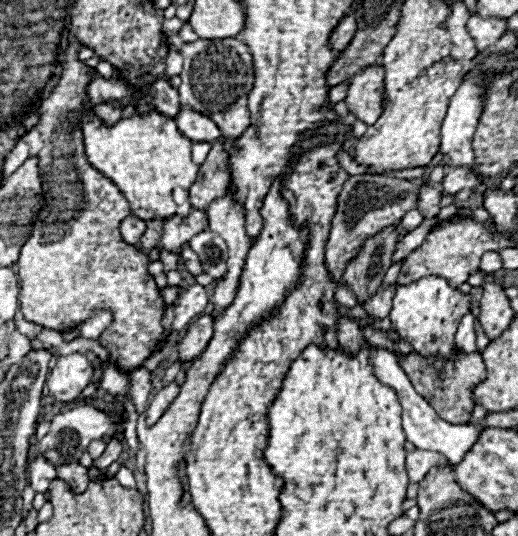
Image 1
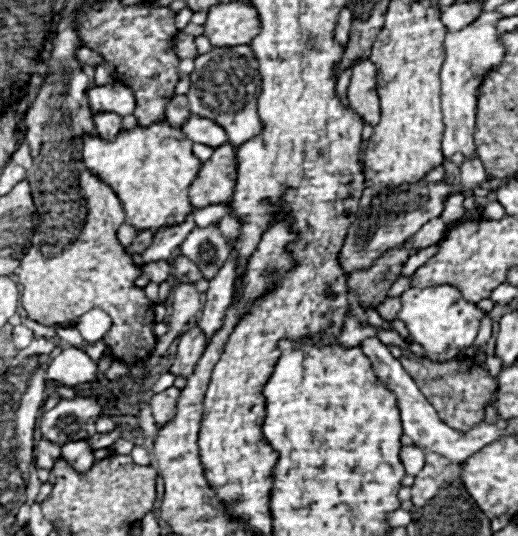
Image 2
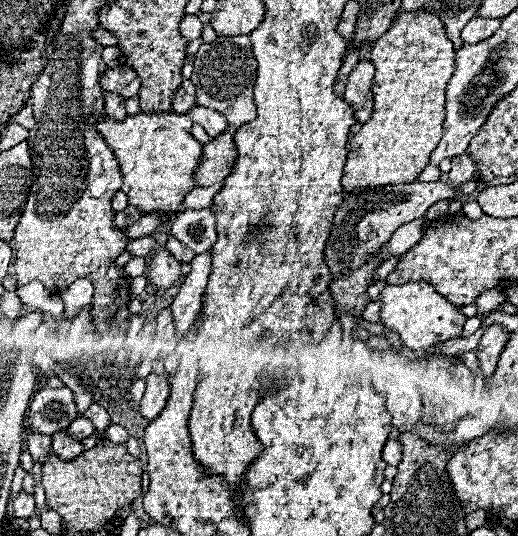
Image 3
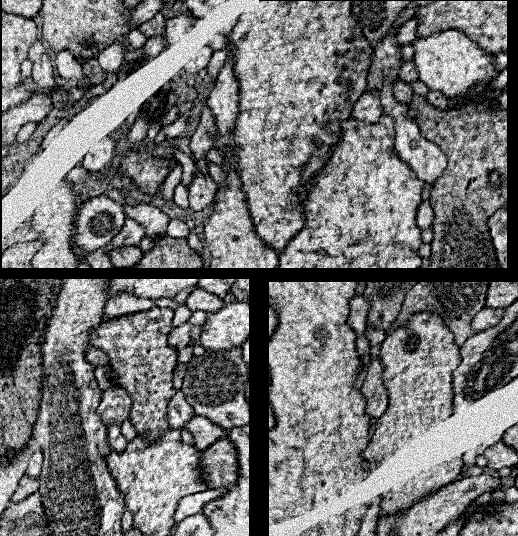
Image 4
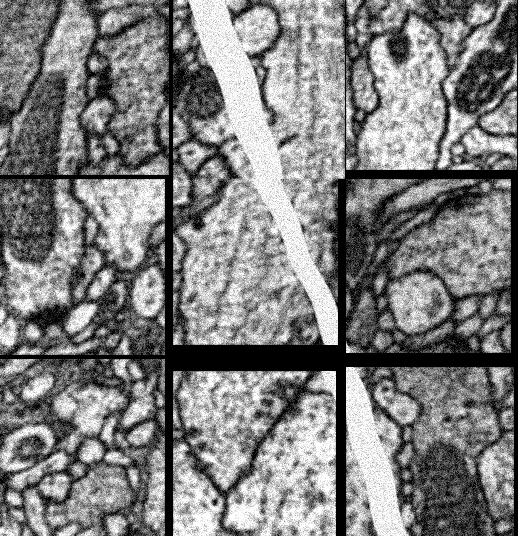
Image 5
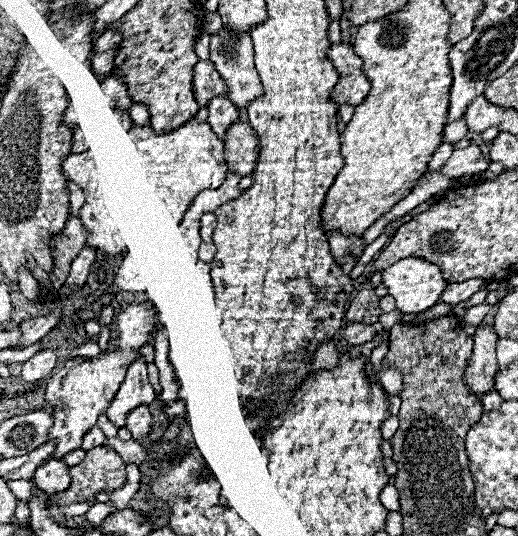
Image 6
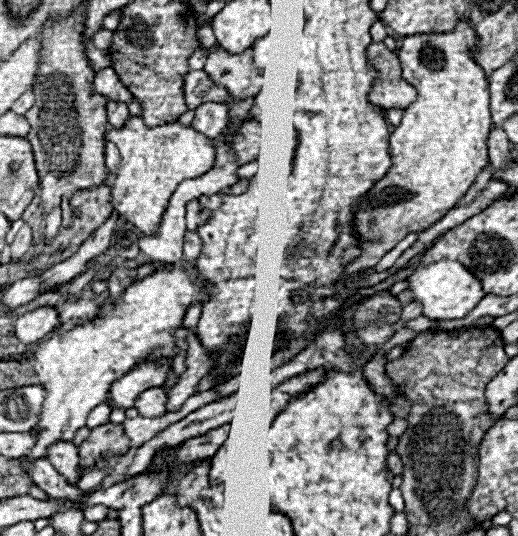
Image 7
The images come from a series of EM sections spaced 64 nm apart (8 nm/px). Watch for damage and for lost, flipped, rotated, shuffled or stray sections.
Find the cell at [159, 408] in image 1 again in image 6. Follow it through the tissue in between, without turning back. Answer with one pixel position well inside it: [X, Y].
[139, 421]

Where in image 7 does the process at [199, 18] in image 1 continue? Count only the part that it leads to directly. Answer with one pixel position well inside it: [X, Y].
[240, 22]

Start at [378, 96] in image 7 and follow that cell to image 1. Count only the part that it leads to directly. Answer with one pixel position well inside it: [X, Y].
[364, 99]

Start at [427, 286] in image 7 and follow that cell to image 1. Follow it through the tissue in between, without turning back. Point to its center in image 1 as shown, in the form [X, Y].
[427, 314]

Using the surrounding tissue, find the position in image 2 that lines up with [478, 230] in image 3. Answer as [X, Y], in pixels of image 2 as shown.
[496, 228]

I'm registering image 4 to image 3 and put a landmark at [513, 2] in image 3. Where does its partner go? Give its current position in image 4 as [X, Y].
[514, 293]

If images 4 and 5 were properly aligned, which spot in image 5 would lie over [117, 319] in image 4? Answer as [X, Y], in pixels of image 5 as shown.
[118, 25]

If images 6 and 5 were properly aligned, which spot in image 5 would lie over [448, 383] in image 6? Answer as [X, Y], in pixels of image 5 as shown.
[462, 410]

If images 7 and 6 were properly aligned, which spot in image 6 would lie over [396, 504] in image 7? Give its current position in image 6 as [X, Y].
[390, 506]

